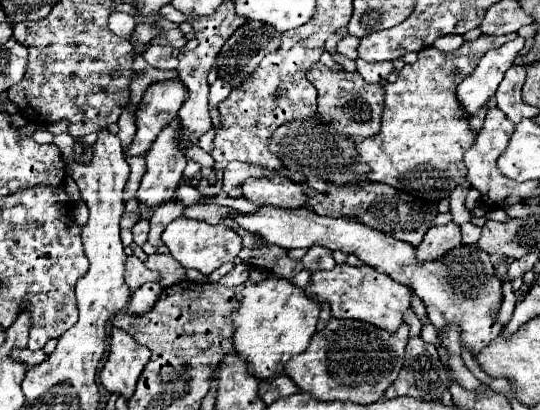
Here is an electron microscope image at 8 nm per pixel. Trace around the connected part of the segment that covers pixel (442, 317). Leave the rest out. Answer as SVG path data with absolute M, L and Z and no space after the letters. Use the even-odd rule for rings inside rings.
M258 206L256 212L238 212L234 220L244 230L286 250L324 246L332 250L342 250L346 254L356 254L364 264L378 268L378 272L392 276L400 284L408 284L414 294L426 304L428 318L440 336L450 324L458 326L462 332L462 346L466 346L472 354L478 354L502 332L502 326L496 322L496 314L502 304L502 282L496 276L490 256L482 252L476 244L460 244L446 252L446 256L440 256L432 262L420 262L416 258L414 246L394 240L372 228L366 228L364 224L354 222L350 218L318 216L308 206L296 210Z

